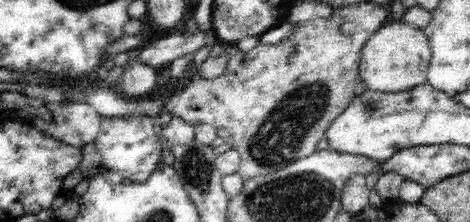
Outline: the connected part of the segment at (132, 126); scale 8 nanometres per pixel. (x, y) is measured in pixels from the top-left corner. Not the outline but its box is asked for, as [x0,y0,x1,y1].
[94,116,167,183]

